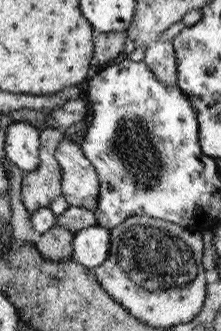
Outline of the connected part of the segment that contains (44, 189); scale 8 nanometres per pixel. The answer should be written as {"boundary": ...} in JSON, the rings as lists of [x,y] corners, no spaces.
{"boundary":[[[43,127],[41,132],[41,165],[36,171],[23,175],[21,199],[33,214],[38,208],[49,207],[61,196],[61,165],[57,162],[58,144],[65,138],[65,128]]]}

